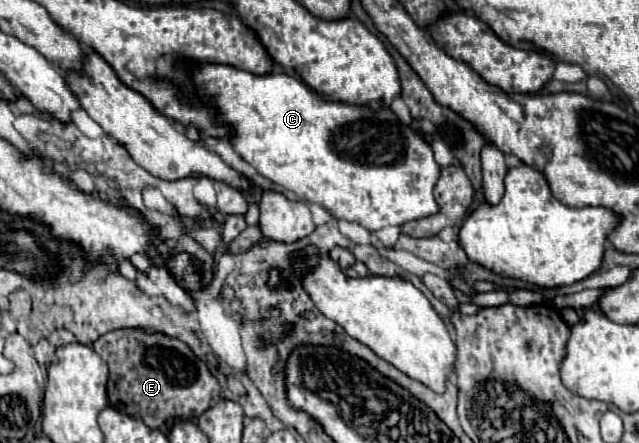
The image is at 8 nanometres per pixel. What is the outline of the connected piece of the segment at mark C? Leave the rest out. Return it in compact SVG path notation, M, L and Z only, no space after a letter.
M199 66L199 68L193 68L193 82L197 84L199 92L203 96L209 96L211 98L211 106L215 106L217 110L217 118L223 120L223 122L231 122L231 126L235 126L235 138L231 138L231 146L235 148L235 152L245 160L249 162L261 176L269 178L271 182L275 182L277 186L281 186L285 192L293 194L295 198L303 200L303 202L309 202L309 204L317 204L321 208L325 208L333 218L343 218L343 220L349 220L349 222L357 222L361 224L363 228L371 230L371 232L377 232L385 226L403 226L405 222L411 222L411 220L419 220L419 218L425 218L425 216L431 216L439 210L435 198L433 198L433 186L439 178L439 166L435 164L435 158L433 158L433 150L431 146L423 140L423 136L419 132L415 132L413 126L401 122L391 108L381 108L381 110L367 110L367 108L359 108L359 106L351 106L351 104L345 104L345 102L327 102L323 100L319 94L315 94L309 86L305 86L301 80L289 76L289 74L281 74L281 72L273 72L269 76L255 76L255 74L249 74L245 70L239 70L239 68L233 68L233 66Z

